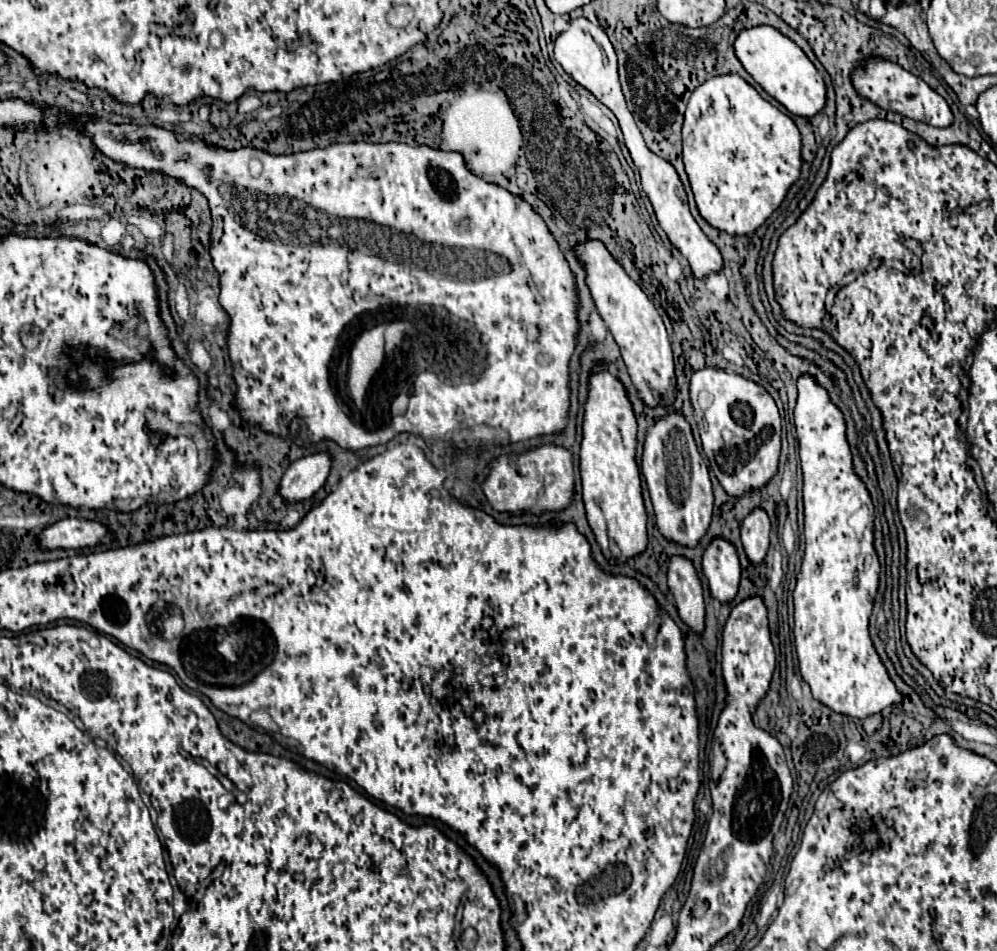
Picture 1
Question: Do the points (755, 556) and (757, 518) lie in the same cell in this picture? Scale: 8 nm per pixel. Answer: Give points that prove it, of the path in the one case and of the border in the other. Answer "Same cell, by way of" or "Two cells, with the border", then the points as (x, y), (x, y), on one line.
Same cell, by way of (754, 553)

